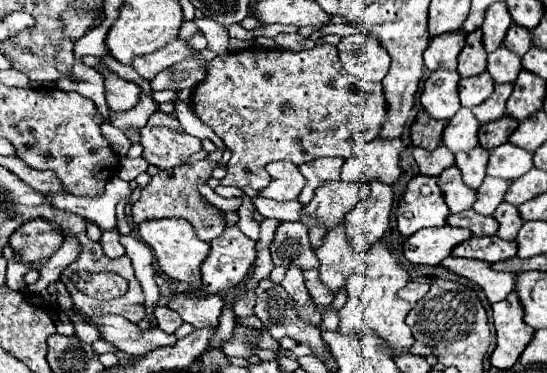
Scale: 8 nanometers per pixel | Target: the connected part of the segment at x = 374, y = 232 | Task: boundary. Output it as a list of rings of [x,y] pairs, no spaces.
[[[373,181],[369,197],[361,199],[345,217],[345,233],[351,249],[359,255],[367,253],[385,233],[393,205],[393,187]]]

